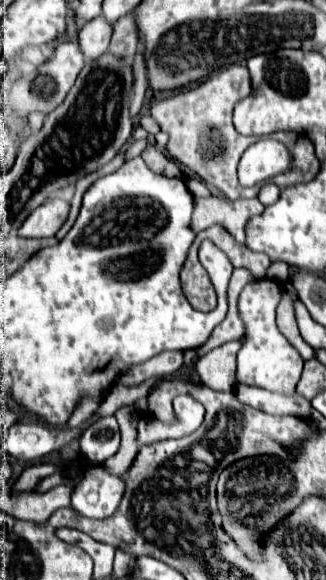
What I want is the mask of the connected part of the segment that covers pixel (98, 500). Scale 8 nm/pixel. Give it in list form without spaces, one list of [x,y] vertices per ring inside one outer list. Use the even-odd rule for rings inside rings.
[[[99,466],[85,472],[81,484],[71,492],[71,508],[85,518],[107,518],[117,510],[125,492],[123,478],[101,472]]]

